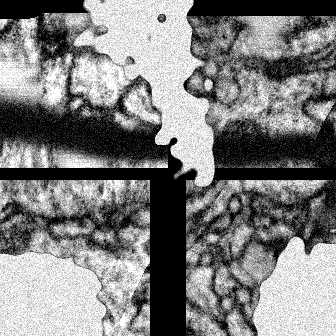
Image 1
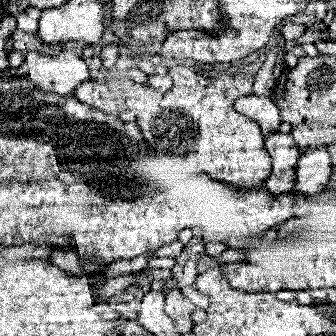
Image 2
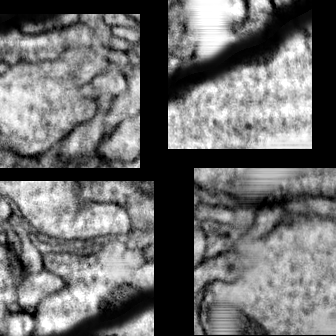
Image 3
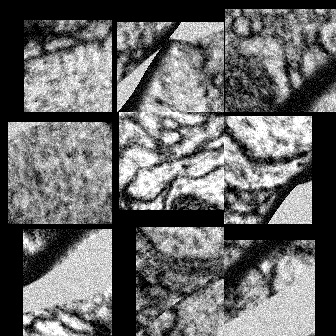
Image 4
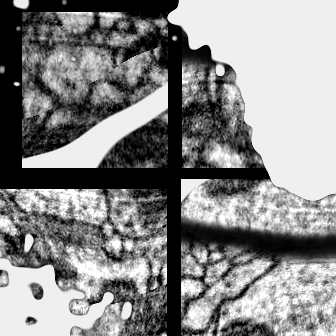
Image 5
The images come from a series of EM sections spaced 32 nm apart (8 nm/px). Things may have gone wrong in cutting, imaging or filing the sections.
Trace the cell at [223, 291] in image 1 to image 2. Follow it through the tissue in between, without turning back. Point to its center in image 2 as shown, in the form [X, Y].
[176, 306]

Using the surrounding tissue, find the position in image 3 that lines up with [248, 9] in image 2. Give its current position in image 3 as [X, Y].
[44, 186]

